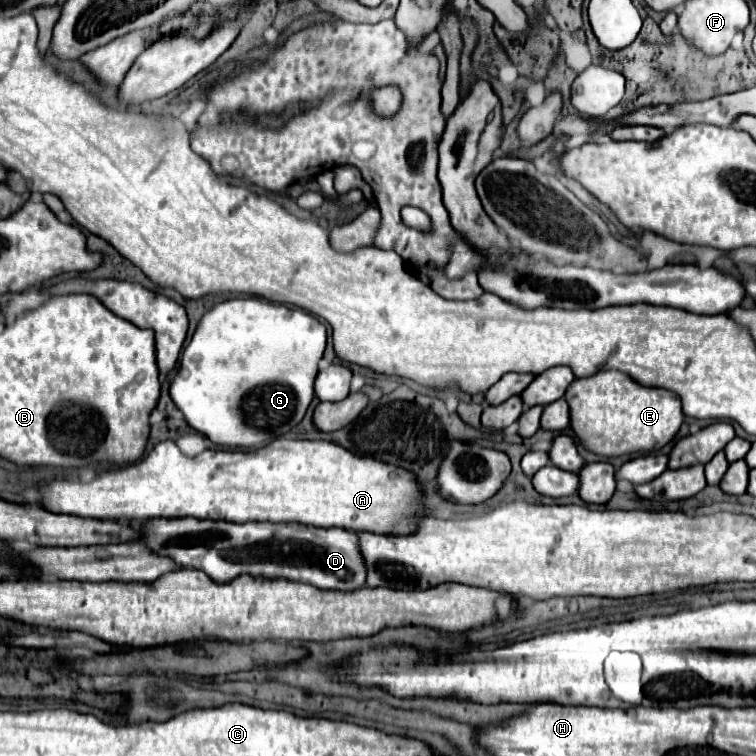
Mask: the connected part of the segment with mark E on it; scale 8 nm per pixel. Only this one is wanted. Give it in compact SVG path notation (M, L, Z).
M619 370L573 380L565 400L571 410L571 428L587 450L601 456L657 452L675 438L683 424L681 398L675 392L643 386Z

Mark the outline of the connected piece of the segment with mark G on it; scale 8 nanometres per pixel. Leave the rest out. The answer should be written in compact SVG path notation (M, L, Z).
M233 298L233 300L225 300L215 304L209 312L203 314L203 318L199 320L199 326L191 338L191 342L185 346L183 354L181 354L181 362L179 362L179 370L171 382L171 398L175 402L175 406L183 412L187 424L191 428L195 428L197 432L201 432L203 436L207 436L211 442L221 444L221 446L231 446L231 448L259 448L265 446L261 442L271 442L283 434L287 434L293 426L297 426L311 400L313 400L313 380L317 374L317 364L325 352L325 326L311 316L309 312L301 310L301 308L289 308L285 304L277 304L277 302L269 302L263 298Z

